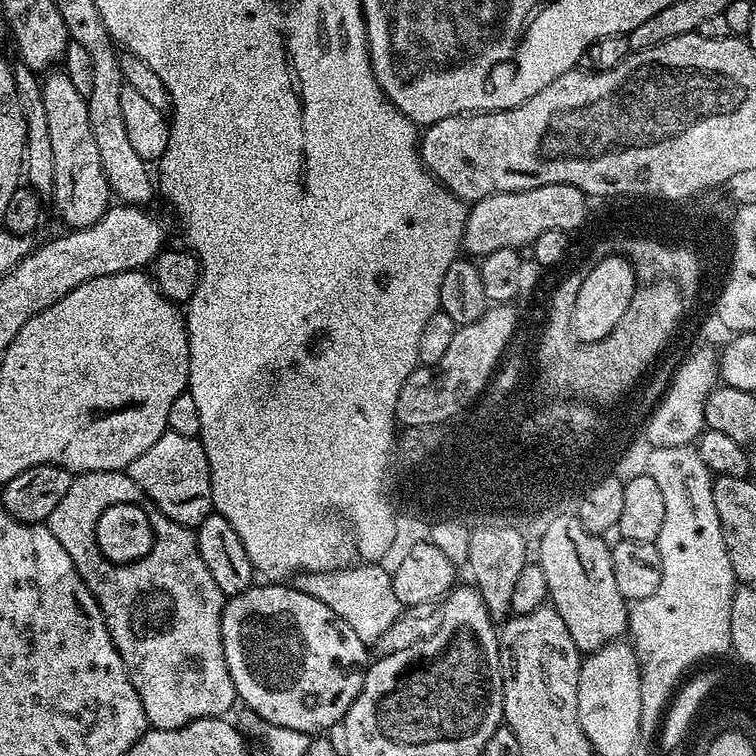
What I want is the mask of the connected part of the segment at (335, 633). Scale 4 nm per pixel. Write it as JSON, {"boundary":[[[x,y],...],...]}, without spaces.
{"boundary":[[[260,582],[246,589],[242,594],[227,597],[220,625],[222,626],[222,646],[224,647],[226,666],[230,670],[230,678],[234,682],[237,697],[242,701],[245,709],[255,712],[267,724],[288,727],[290,730],[307,734],[327,733],[324,732],[327,728],[332,728],[335,724],[337,727],[343,721],[344,715],[348,713],[354,702],[354,698],[358,698],[358,694],[362,690],[364,674],[370,663],[369,645],[364,644],[362,638],[358,638],[358,634],[354,634],[354,630],[350,630],[350,626],[346,626],[346,622],[342,622],[342,618],[338,618],[338,614],[334,614],[334,610],[330,610],[330,606],[326,606],[326,602],[318,602],[318,598],[305,592],[299,592],[294,586],[289,586],[284,582]]]}

